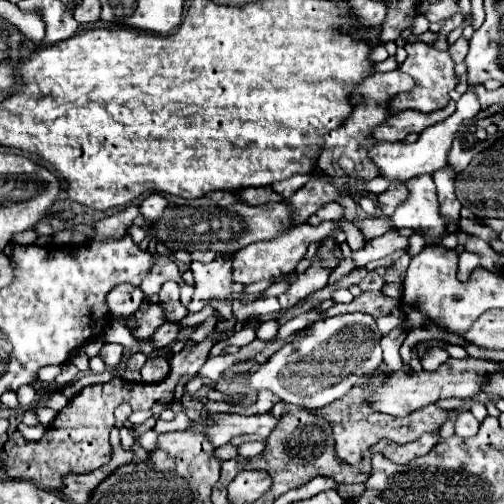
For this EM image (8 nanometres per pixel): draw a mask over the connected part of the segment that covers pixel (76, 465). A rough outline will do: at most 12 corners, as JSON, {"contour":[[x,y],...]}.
{"contour":[[212,339],[182,349],[157,383],[112,379],[80,391],[40,441],[18,431],[4,469],[42,489],[112,459],[114,407],[172,403]]}

